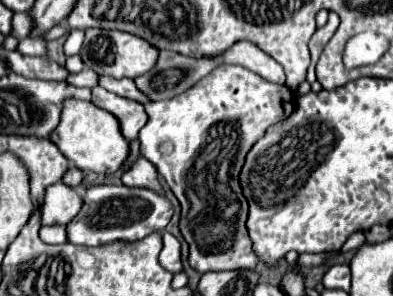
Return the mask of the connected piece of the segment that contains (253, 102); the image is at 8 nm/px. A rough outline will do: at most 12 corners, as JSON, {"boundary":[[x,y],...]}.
{"boundary":[[224,64],[144,106],[200,274],[254,270],[238,174],[284,86]]}

